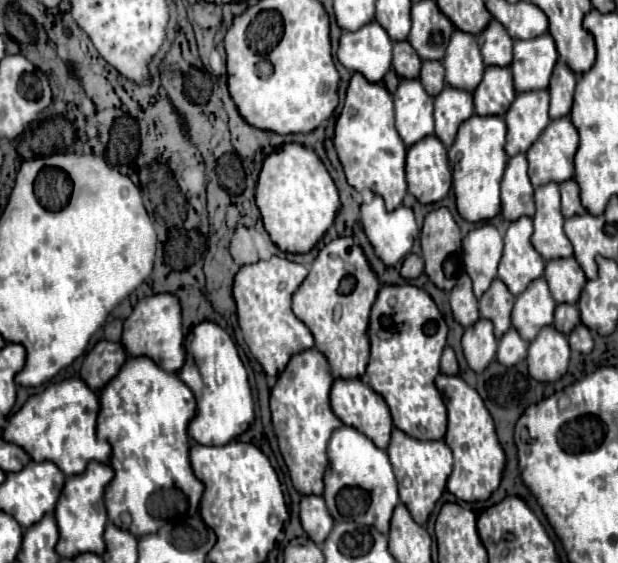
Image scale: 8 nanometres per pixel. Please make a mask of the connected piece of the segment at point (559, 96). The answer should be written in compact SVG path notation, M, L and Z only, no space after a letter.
M559 61L555 65L555 73L547 89L551 95L551 107L549 107L551 119L561 119L571 113L575 85L577 85L577 77L571 73L571 69L567 69L567 65L563 65L563 61Z

